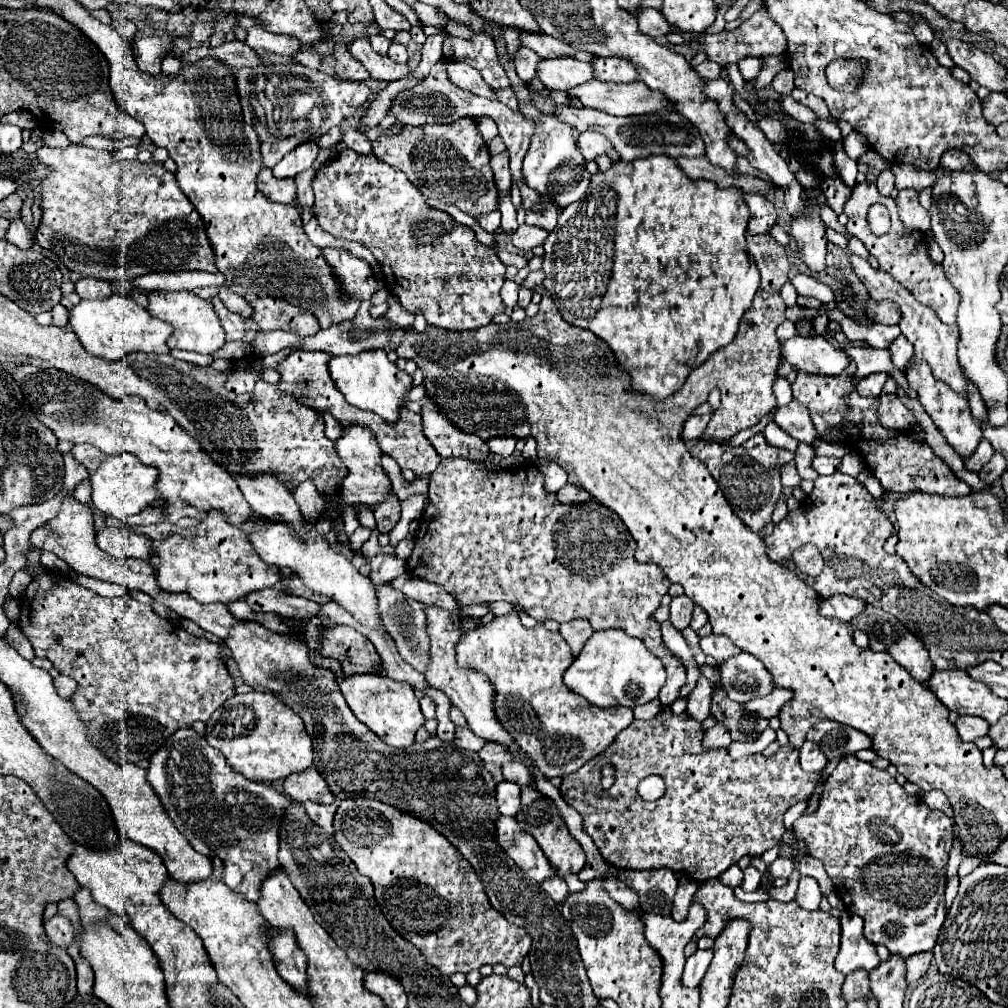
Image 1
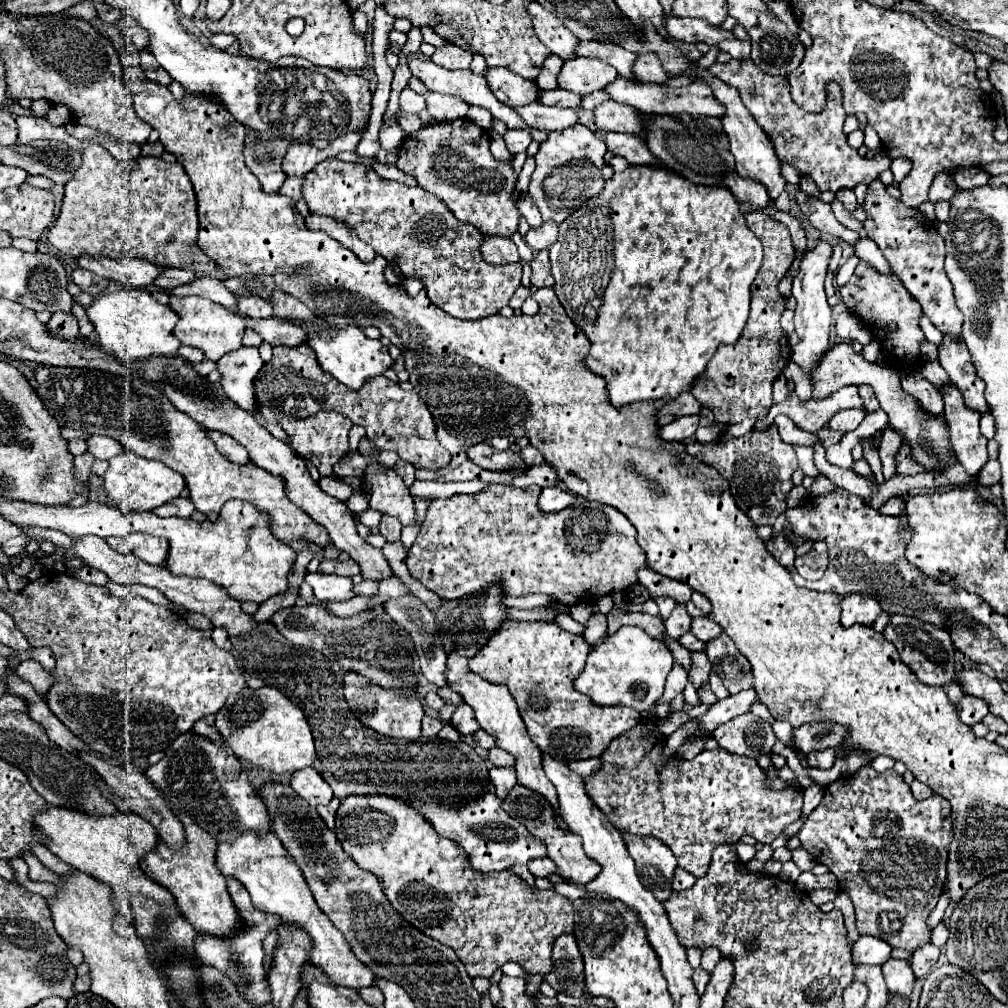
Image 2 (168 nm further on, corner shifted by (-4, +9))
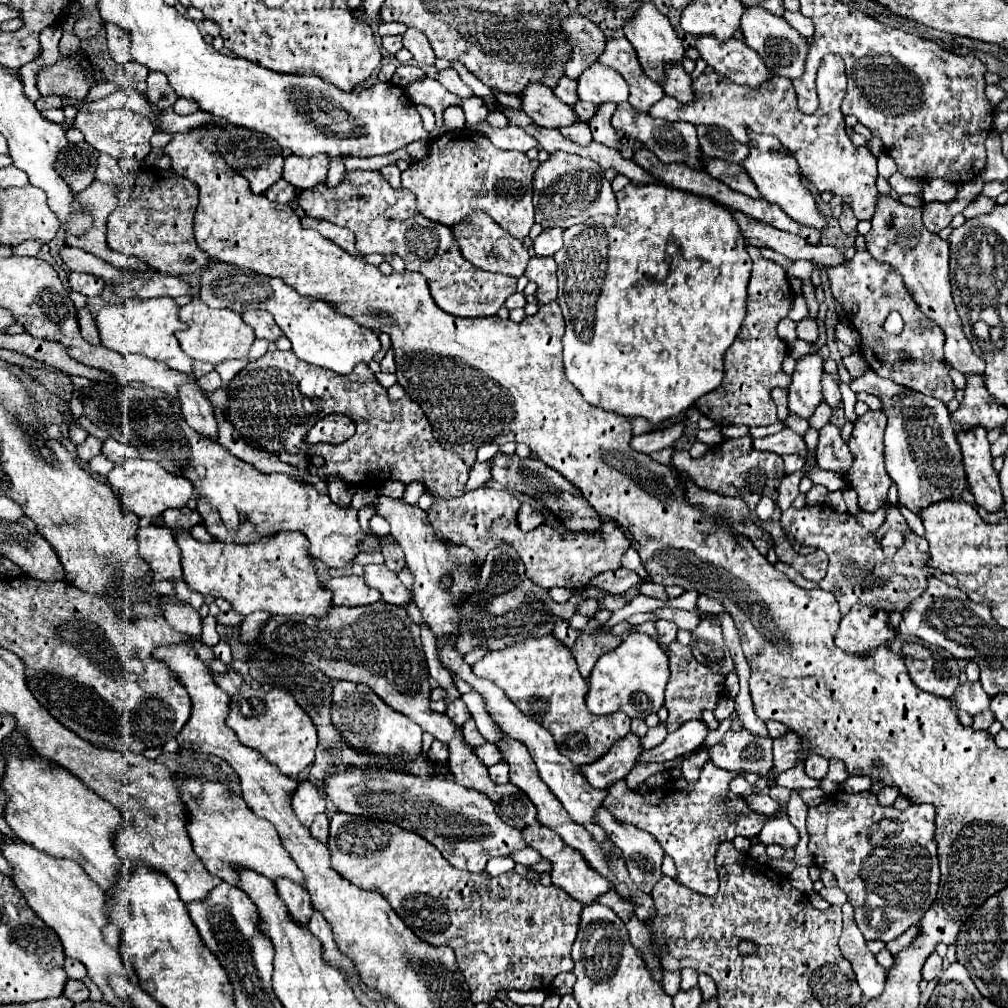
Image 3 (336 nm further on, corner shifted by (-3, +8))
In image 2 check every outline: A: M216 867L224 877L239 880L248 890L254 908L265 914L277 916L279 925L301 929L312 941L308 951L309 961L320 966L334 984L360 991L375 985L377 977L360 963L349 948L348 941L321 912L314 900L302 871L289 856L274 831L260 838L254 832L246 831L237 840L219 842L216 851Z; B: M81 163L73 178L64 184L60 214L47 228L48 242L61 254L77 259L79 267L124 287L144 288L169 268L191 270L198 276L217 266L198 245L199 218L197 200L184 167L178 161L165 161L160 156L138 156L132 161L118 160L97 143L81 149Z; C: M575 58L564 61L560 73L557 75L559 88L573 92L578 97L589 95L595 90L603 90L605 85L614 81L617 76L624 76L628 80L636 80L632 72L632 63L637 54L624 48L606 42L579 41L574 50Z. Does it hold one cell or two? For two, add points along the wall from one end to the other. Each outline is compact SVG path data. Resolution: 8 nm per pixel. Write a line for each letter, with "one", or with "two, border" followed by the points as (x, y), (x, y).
A: one
B: two, border (77, 259), (87, 254), (111, 258), (131, 256), (160, 263), (166, 267)
C: two, border (575, 57), (595, 57), (609, 63), (618, 74)

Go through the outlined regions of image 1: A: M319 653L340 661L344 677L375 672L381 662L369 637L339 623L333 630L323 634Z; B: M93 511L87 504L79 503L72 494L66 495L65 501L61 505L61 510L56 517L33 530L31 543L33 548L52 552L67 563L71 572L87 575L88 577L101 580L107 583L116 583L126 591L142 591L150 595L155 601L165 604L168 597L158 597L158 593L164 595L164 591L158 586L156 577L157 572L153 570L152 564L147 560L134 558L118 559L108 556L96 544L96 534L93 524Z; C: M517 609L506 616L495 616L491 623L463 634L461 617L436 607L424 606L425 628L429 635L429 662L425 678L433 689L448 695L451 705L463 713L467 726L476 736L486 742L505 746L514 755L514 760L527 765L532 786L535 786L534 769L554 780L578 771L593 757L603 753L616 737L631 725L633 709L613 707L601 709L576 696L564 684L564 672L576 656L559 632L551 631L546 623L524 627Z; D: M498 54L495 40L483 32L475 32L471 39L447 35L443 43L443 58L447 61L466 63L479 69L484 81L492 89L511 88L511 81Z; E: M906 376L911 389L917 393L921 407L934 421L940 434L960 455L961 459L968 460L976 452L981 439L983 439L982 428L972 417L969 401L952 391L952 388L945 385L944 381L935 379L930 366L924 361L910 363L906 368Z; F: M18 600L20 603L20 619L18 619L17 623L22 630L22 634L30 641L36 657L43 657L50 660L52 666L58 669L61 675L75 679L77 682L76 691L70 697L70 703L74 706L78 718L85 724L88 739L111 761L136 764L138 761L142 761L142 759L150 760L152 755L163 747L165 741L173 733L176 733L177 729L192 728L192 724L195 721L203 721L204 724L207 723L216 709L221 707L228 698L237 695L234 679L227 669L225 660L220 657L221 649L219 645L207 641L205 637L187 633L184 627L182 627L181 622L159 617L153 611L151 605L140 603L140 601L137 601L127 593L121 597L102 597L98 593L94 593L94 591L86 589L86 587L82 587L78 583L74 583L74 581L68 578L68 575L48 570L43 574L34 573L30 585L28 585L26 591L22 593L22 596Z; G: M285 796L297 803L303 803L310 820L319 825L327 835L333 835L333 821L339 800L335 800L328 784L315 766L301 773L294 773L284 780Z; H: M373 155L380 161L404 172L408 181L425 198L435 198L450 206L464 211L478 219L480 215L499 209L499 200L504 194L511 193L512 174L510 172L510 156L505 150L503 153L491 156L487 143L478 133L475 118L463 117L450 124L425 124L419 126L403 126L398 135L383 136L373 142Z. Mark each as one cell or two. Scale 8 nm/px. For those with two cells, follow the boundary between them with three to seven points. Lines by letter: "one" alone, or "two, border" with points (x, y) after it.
A: one
B: one
C: two, border (462, 633), (455, 644), (457, 663), (477, 670), (490, 681), (497, 720), (535, 767)
D: one
E: one
F: one
G: two, border (334, 801), (320, 804), (308, 800), (303, 803)
H: two, border (491, 156), (489, 164), (499, 198)

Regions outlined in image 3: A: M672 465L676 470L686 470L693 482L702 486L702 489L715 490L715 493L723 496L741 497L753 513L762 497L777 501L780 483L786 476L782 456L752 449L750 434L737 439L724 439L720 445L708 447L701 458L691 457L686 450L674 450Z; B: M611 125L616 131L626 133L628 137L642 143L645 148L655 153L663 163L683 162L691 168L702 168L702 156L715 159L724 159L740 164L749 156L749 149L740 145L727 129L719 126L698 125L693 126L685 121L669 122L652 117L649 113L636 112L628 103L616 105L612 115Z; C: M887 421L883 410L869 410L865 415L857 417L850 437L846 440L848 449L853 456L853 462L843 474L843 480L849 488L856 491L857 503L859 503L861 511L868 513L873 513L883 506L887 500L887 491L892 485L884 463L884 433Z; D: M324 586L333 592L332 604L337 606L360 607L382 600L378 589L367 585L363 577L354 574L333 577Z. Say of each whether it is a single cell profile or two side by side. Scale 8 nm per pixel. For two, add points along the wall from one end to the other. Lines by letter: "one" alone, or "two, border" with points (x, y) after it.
A: one
B: two, border (696, 126), (695, 130), (699, 149), (703, 154)
C: one
D: one

